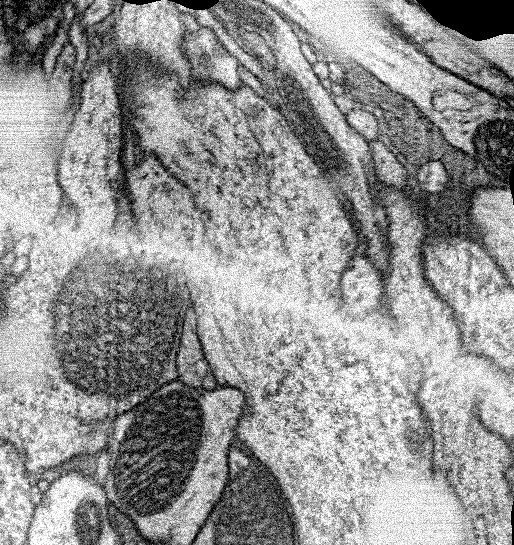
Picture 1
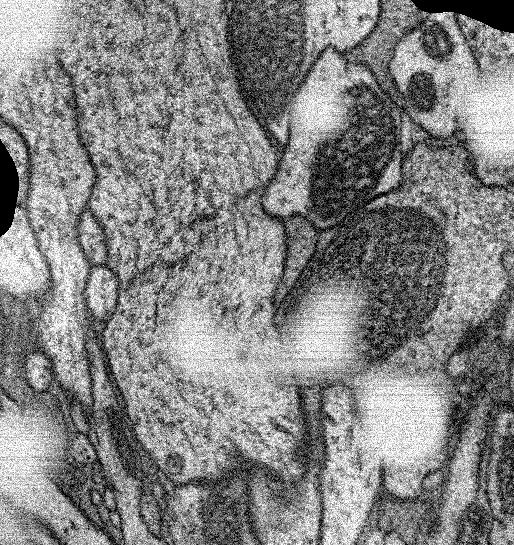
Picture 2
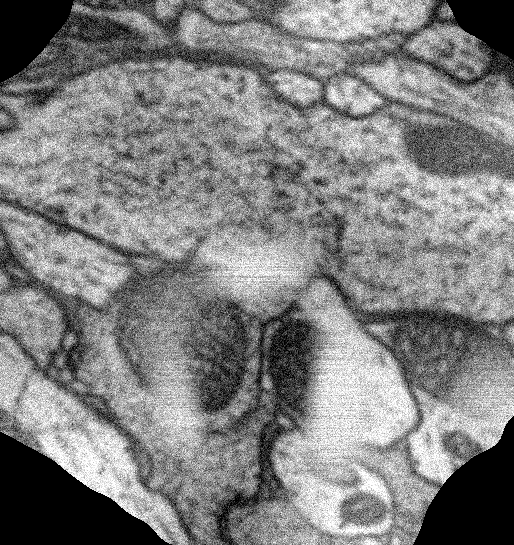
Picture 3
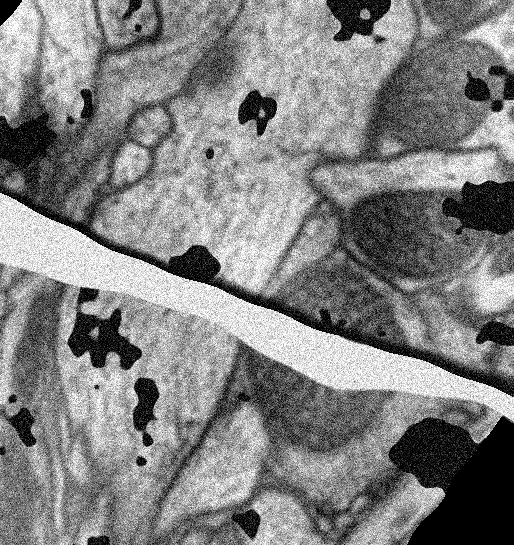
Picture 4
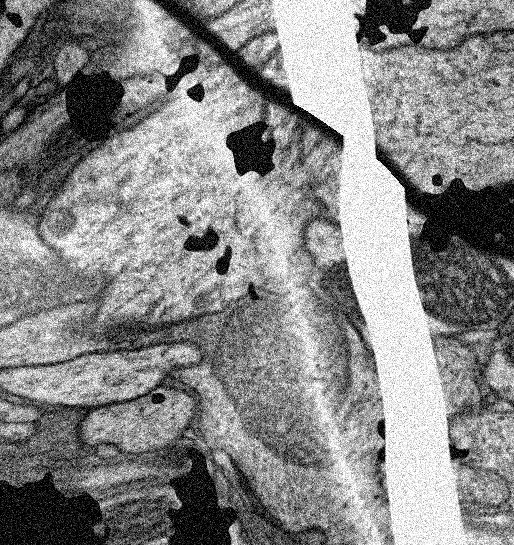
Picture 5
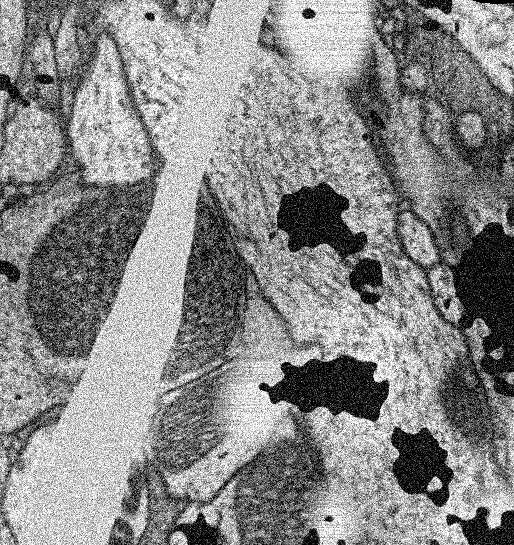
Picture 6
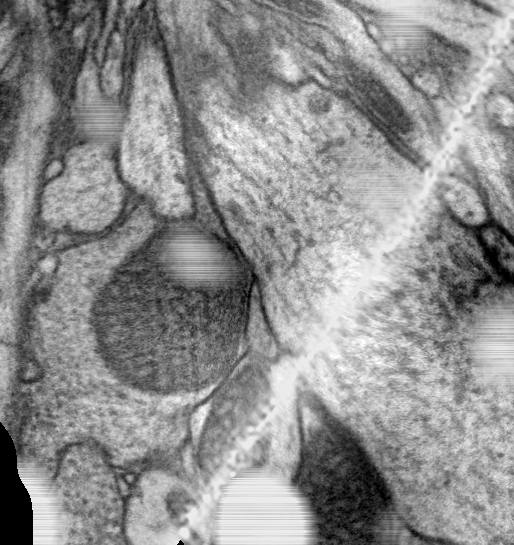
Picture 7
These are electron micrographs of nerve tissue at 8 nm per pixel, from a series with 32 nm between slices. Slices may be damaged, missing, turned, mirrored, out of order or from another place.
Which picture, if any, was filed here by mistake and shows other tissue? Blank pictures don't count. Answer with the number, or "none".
none

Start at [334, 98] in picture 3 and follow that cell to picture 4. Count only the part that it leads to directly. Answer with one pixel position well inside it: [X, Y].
[154, 123]

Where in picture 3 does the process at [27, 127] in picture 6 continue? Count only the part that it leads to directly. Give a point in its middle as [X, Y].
[30, 314]

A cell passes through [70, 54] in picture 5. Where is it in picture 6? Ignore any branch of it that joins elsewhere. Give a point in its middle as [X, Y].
[414, 78]

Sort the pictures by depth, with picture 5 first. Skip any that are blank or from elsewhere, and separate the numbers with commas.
5, 2, 7, 1, 4, 6, 3

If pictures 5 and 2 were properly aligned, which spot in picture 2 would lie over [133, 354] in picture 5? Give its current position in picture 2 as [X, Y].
[330, 448]

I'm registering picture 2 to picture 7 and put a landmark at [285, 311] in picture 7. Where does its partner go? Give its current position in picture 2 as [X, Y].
[262, 256]

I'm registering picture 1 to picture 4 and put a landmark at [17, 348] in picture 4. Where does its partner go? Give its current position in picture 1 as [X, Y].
[312, 98]

